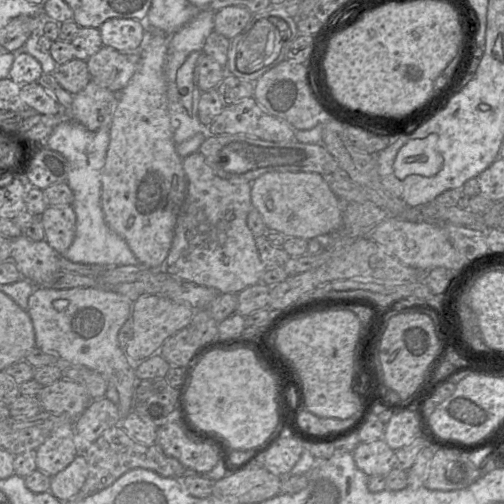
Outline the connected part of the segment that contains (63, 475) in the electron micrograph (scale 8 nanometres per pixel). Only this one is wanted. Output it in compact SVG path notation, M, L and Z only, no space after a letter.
M83 455L75 459L62 471L51 477L51 492L60 501L76 495L84 485L88 475L88 465Z

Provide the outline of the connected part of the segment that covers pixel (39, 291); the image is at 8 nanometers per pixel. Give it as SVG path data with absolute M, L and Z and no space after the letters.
M37 287L28 298L26 309L33 323L36 347L74 365L92 369L112 383L119 395L122 419L133 409L135 390L141 381L135 373L140 362L131 362L118 341L121 327L131 317L132 306L133 301L128 297L106 287Z

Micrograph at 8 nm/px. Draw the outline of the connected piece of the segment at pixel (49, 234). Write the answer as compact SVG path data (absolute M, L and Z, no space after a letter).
M72 205L48 206L39 218L45 231L44 240L63 254L75 238L76 214Z

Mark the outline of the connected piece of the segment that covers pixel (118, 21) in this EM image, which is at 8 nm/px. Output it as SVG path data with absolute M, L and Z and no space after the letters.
M112 18L101 24L98 30L103 46L125 53L139 50L146 36L145 22L135 19Z

